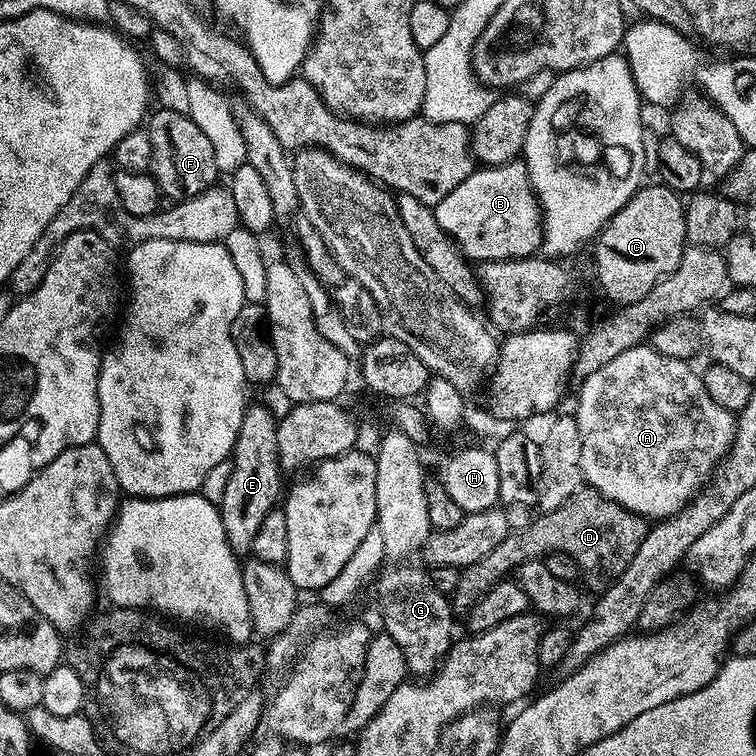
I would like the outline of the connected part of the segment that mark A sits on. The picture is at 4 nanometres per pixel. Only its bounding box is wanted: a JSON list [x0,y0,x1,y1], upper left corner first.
[574,343,737,522]

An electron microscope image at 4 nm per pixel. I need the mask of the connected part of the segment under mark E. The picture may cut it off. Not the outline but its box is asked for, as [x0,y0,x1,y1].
[218,402,282,554]

